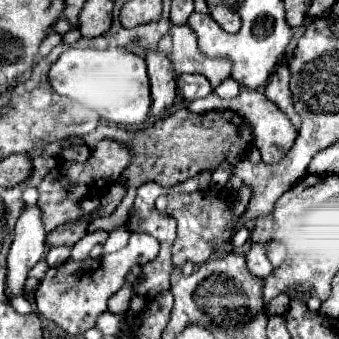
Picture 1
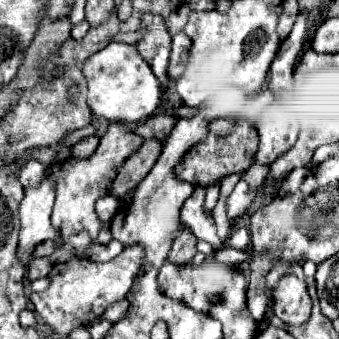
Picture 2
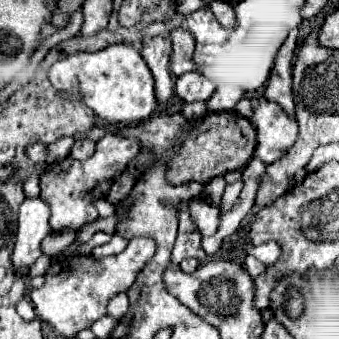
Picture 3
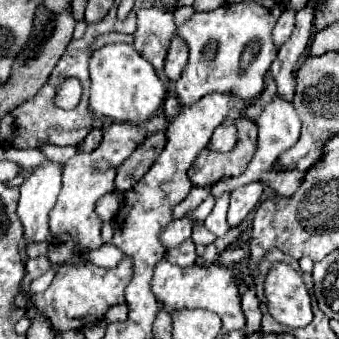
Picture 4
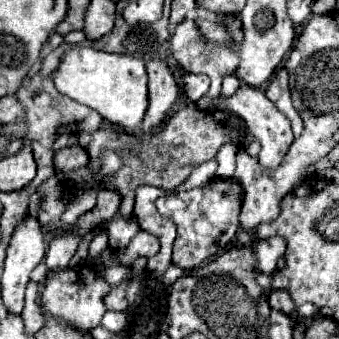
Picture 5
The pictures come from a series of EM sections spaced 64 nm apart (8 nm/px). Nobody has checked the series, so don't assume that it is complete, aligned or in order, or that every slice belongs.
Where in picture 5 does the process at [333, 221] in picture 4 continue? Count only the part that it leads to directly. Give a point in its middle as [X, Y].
[325, 223]

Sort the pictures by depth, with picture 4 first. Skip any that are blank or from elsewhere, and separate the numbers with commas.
4, 2, 3, 1, 5

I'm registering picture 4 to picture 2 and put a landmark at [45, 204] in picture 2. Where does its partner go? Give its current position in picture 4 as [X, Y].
[45, 204]

